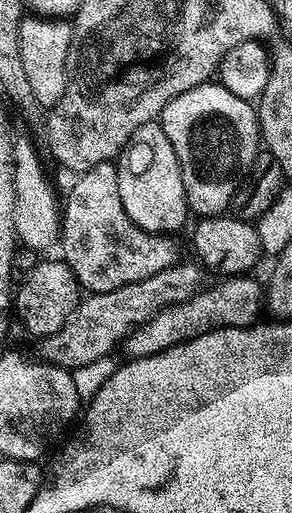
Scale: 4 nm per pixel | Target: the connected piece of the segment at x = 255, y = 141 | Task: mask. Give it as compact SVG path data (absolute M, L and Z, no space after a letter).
M206 83L171 99L163 107L159 123L175 147L190 214L198 218L222 216L242 188L241 176L252 170L259 157L257 145L259 149L262 139L256 108L239 95L231 95L220 83Z

